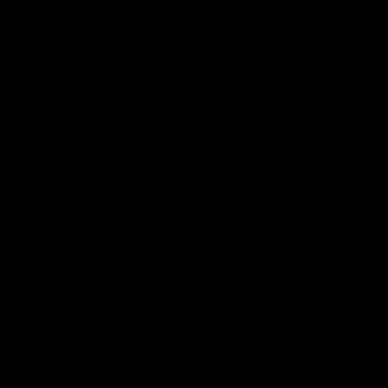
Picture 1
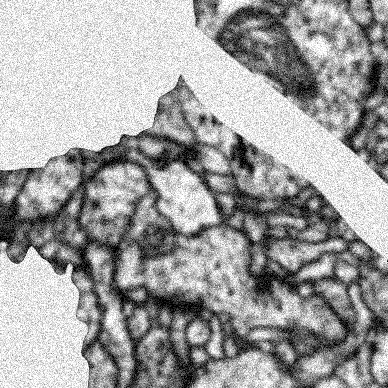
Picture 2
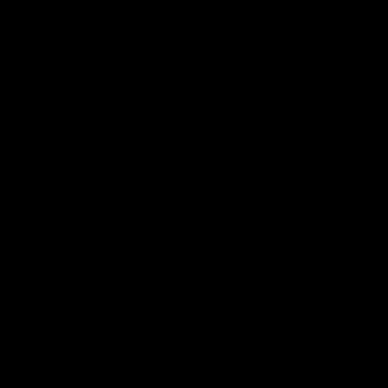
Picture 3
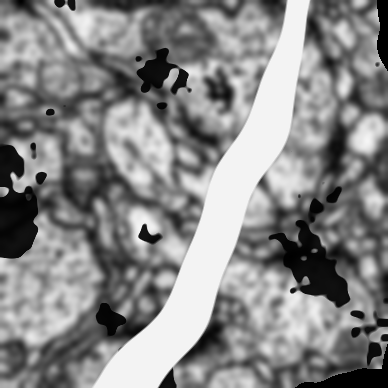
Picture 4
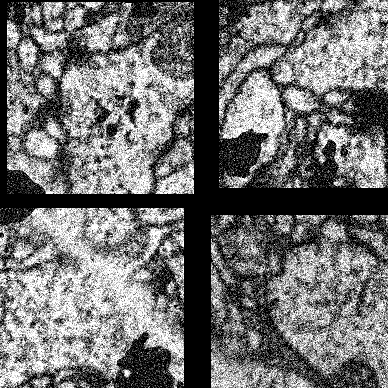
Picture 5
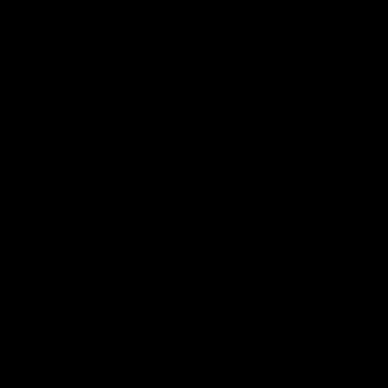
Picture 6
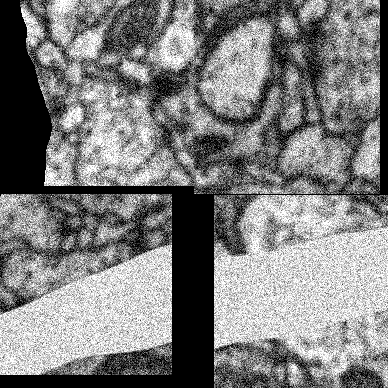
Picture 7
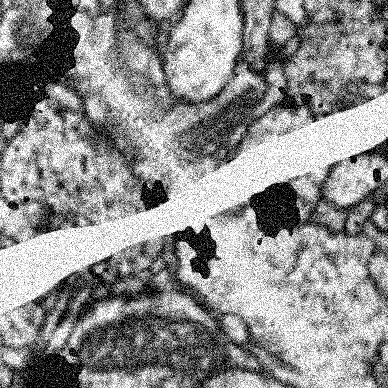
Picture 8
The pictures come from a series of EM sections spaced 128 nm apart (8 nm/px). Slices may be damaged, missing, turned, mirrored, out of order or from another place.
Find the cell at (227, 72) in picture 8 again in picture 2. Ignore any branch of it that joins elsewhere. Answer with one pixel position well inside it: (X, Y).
(186, 204)

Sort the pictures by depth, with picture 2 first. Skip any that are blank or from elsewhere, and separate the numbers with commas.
2, 4, 5, 7, 8

